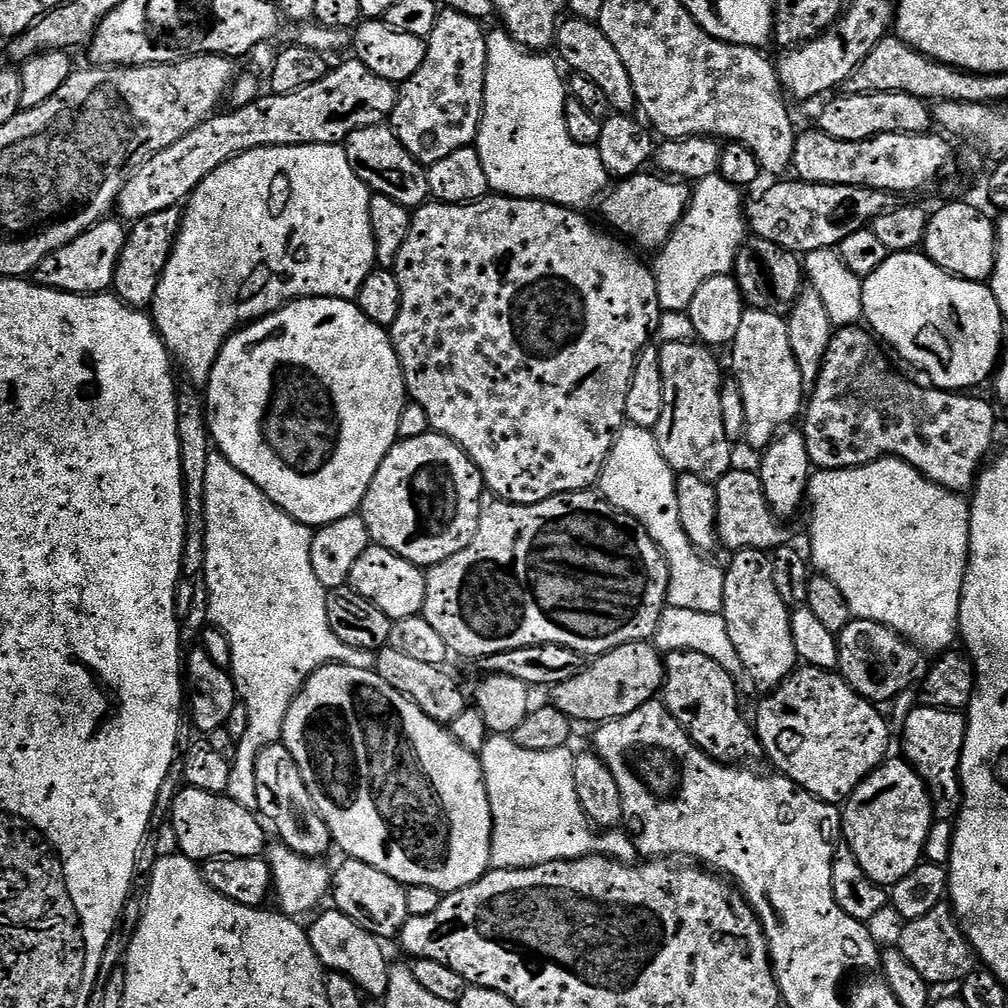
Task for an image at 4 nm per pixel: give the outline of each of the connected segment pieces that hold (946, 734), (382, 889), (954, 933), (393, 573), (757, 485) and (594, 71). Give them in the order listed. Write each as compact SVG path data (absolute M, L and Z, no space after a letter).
M913 707L903 718L904 752L903 759L920 775L932 799L932 814L937 821L955 821L960 815L964 791L960 785L960 759L968 729L965 713L951 708Z
M351 858L341 859L341 864L332 872L332 887L330 900L333 900L335 911L346 914L346 918L354 918L362 930L366 930L372 936L381 941L399 937L402 926L408 921L406 910L406 894L408 888L399 884L390 874L382 874L382 870L374 870L361 860Z
M945 902L934 906L930 914L923 918L914 918L903 925L900 932L898 947L900 952L926 978L929 986L936 984L952 984L964 980L974 971L978 964L978 957L973 952L970 942L964 937L960 923L956 921L956 914L952 911L951 903Z
M369 543L362 558L358 558L358 562L354 562L350 586L355 592L362 594L362 598L366 598L366 602L374 602L374 606L378 606L378 610L382 610L382 614L386 614L392 621L418 616L424 611L426 602L425 569L420 568L417 564L406 562L406 558L386 550L381 544Z
M733 466L722 479L715 481L715 485L718 494L716 533L720 535L720 544L729 548L729 553L735 554L747 548L771 553L789 543L785 525L770 510L764 487L755 471L747 472L744 468Z
M568 18L561 23L556 33L555 47L560 48L559 59L569 64L573 73L590 78L610 98L613 109L620 114L632 114L637 111L634 82L630 82L630 74L626 74L626 66L622 66L622 58L618 58L618 50L610 46L610 38L602 34L599 23Z

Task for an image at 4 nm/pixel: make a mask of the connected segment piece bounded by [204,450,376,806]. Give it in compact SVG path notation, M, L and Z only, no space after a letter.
M215 450L210 454L210 462L206 462L204 513L206 514L205 578L206 586L209 588L208 619L211 627L219 628L221 632L226 634L226 638L230 642L232 680L236 683L236 694L239 703L246 706L249 715L246 734L242 735L236 742L236 757L232 759L230 782L233 786L248 784L248 797L246 797L246 800L249 805L255 806L258 802L258 754L262 754L262 750L266 750L266 746L281 743L286 714L290 710L294 698L304 688L304 683L324 664L345 664L346 666L355 666L358 670L373 670L376 666L376 653L346 646L346 642L342 642L342 638L338 638L338 634L334 634L334 630L330 630L330 618L326 618L328 592L322 586L322 582L318 582L318 578L314 575L314 566L310 566L310 546L312 545L313 529L309 525L299 524L293 516L283 512L275 502L270 498L266 498L266 494L262 494L262 490L258 490L258 486L254 486L254 482L250 482L250 478L246 478L246 474L239 472L222 453Z

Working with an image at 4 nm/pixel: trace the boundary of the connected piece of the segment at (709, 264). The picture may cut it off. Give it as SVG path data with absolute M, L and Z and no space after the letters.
M718 174L702 178L691 189L688 209L680 224L670 234L652 264L661 306L658 336L661 341L693 339L692 323L687 308L707 278L729 275L739 261L748 236L746 200L741 189L735 188Z

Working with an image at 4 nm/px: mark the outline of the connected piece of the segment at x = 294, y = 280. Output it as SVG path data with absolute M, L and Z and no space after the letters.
M299 144L298 146L278 146L277 148L259 148L246 154L238 154L230 162L218 166L214 174L210 174L192 191L186 201L180 218L180 233L176 239L174 250L166 262L166 270L158 282L158 290L152 299L150 309L154 317L157 333L164 339L171 359L185 372L193 385L207 385L214 362L233 332L241 329L254 320L261 320L271 312L289 304L290 301L306 296L329 296L339 300L355 301L362 290L362 282L372 272L376 264L374 250L374 234L370 230L370 202L373 193L354 174L354 166L350 166L350 158L346 158L343 144Z

